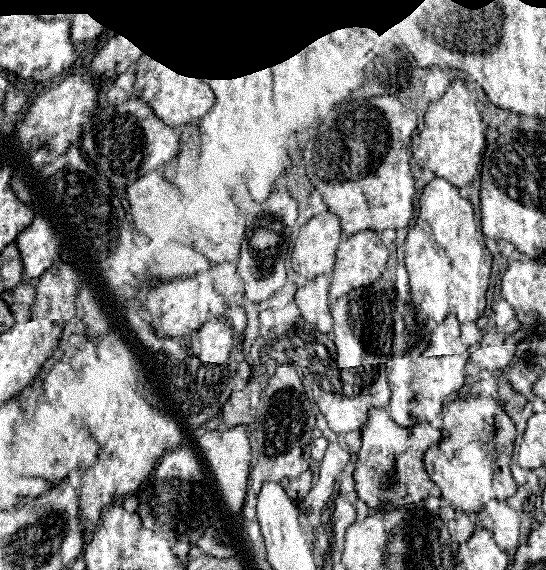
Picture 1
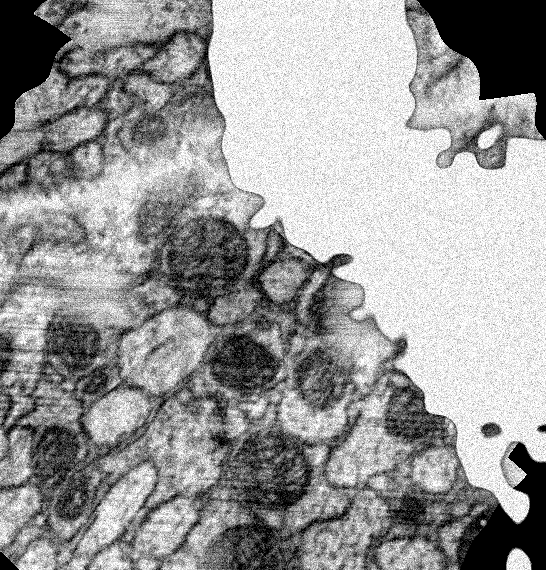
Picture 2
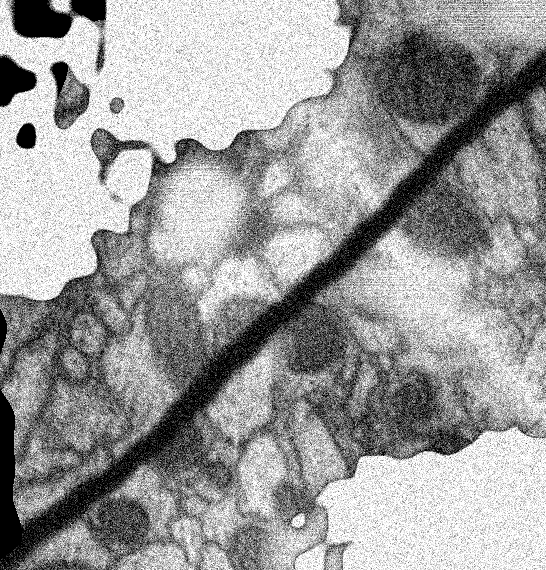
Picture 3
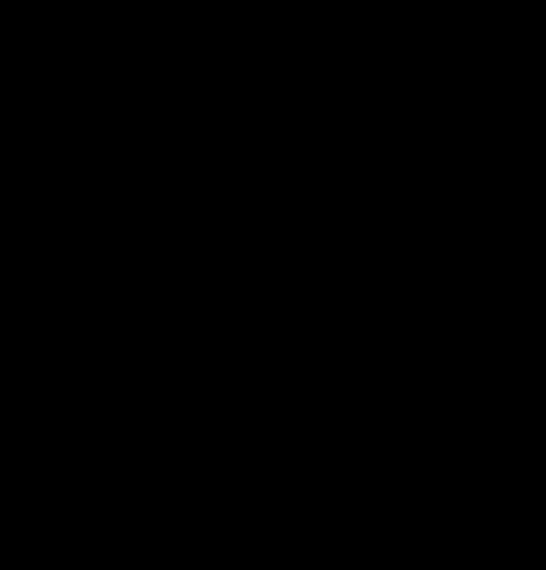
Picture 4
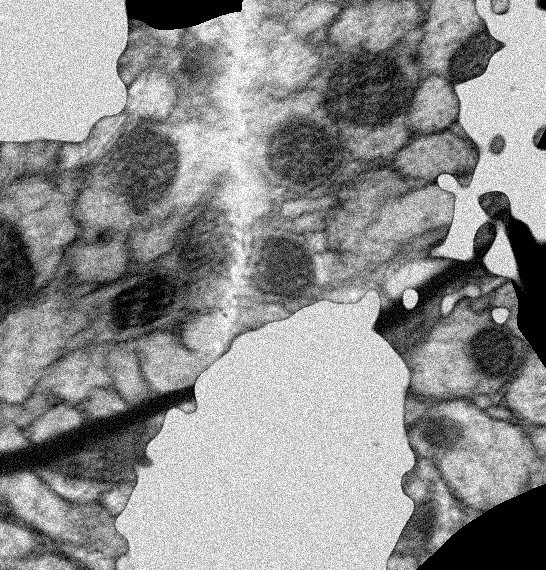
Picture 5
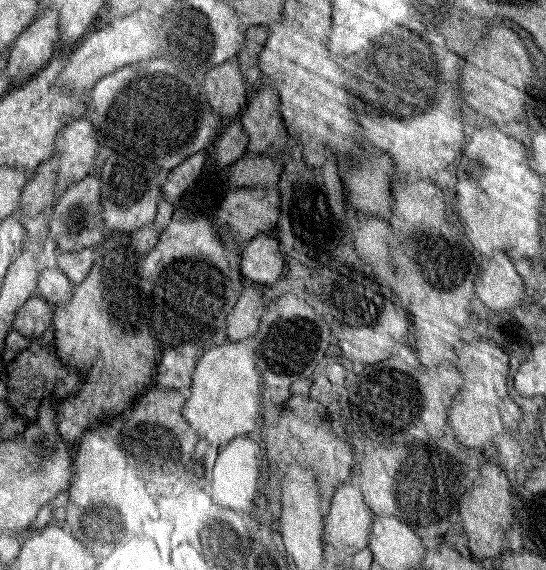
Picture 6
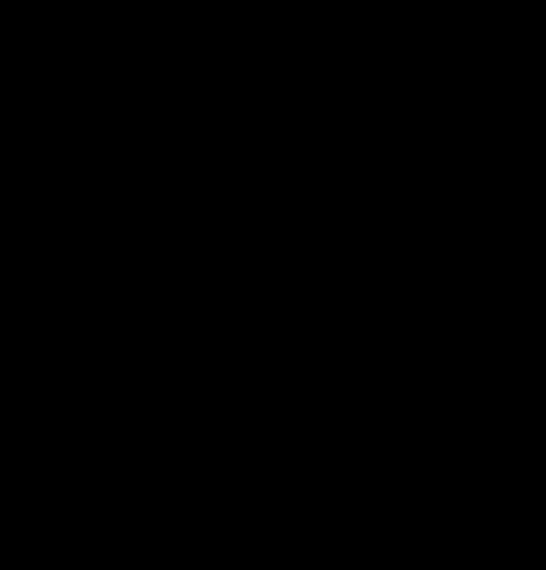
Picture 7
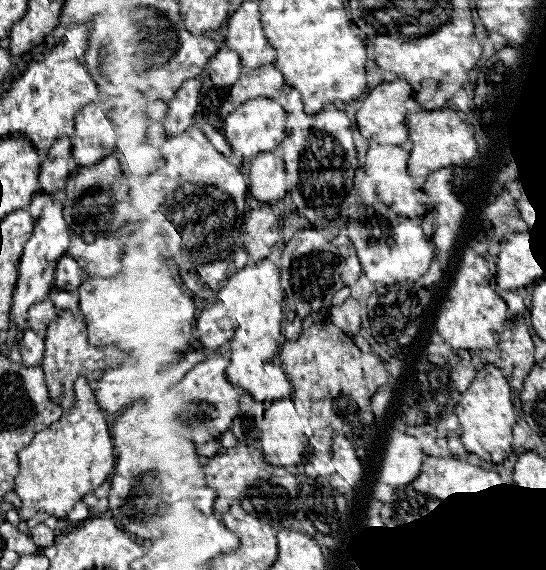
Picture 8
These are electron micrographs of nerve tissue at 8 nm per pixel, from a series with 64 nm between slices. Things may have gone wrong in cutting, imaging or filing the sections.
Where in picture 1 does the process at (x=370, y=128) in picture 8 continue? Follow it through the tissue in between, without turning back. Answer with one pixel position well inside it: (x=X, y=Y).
(x=315, y=251)

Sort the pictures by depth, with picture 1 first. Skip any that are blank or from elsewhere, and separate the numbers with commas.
1, 3, 5, 6, 2, 8

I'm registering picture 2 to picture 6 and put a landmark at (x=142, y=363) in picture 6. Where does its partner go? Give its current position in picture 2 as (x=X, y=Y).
(x=124, y=271)

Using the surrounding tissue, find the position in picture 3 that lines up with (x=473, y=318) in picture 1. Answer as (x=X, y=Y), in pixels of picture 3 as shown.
(x=526, y=217)

